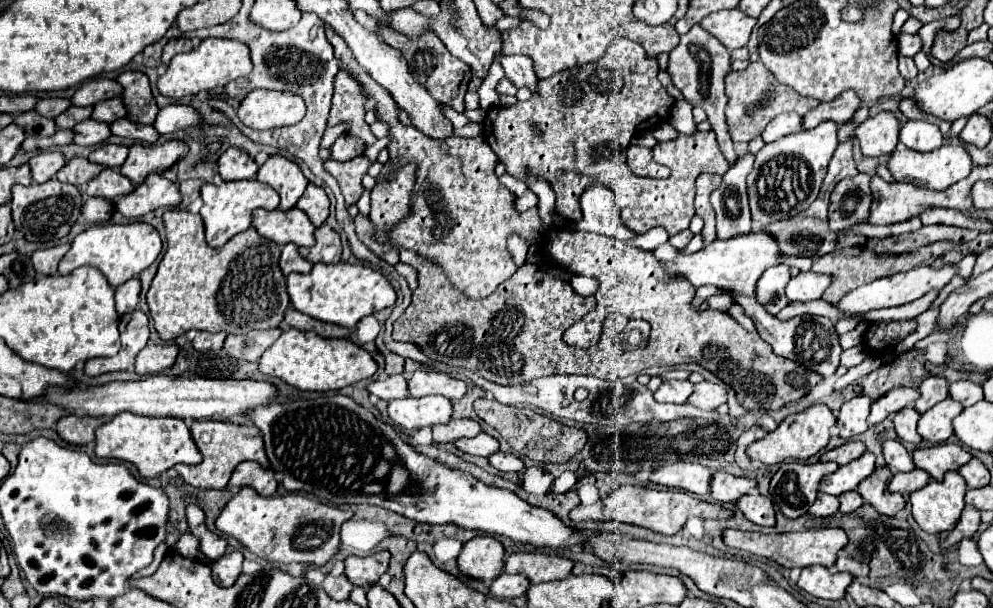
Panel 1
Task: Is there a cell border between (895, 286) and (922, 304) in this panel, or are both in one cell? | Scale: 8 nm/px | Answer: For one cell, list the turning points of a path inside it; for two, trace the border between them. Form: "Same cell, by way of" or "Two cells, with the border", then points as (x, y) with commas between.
Two cells, with the border (859, 316), (874, 310), (904, 306), (904, 304), (910, 304), (910, 302), (918, 300), (918, 298), (927, 294), (930, 290), (939, 291)

